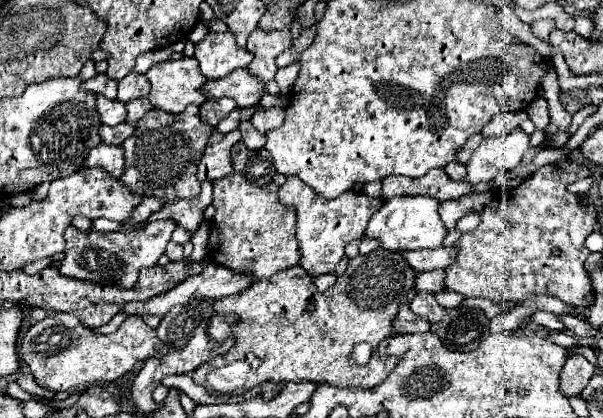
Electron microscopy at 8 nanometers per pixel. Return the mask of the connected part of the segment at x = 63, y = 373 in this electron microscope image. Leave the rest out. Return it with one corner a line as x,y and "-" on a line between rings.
57,313
35,323
21,335
19,359
31,369
39,387
63,393
115,381
131,371
135,363
155,357
159,353
159,345
161,341
157,339
155,329
145,325
139,315
129,315
111,335
97,335
89,327
81,325
77,317

